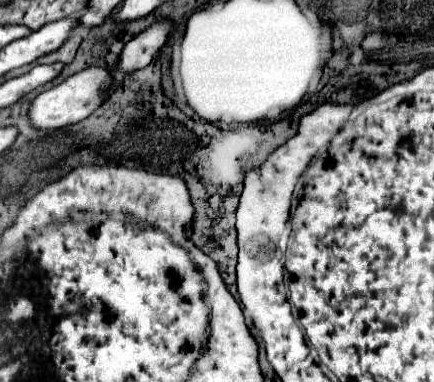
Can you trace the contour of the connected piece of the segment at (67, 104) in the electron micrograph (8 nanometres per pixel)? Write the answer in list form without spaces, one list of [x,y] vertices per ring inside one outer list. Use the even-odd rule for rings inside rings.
[[[85,68],[73,76],[69,76],[65,82],[41,92],[29,106],[27,118],[33,128],[39,130],[59,130],[71,124],[77,124],[79,120],[85,120],[97,106],[103,104],[103,100],[109,96],[109,70],[105,68]]]

